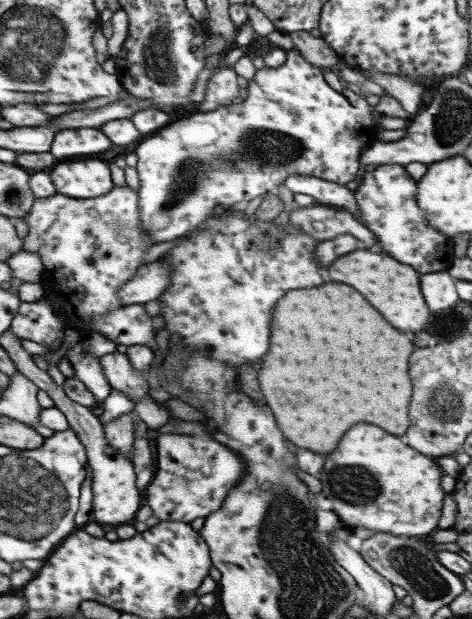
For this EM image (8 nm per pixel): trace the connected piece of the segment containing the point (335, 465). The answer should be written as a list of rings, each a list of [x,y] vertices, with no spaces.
[[[371,424],[351,426],[337,442],[337,448],[331,454],[327,454],[321,474],[319,474],[321,492],[325,498],[333,500],[331,510],[339,516],[341,522],[349,526],[361,526],[367,530],[391,532],[395,536],[407,534],[411,537],[429,534],[431,530],[437,528],[437,518],[441,514],[439,510],[441,510],[441,500],[443,500],[439,478],[441,478],[441,472],[433,460],[425,458],[423,454],[405,446],[399,438]]]

